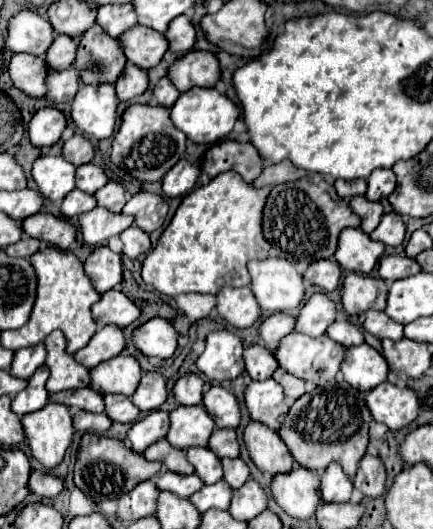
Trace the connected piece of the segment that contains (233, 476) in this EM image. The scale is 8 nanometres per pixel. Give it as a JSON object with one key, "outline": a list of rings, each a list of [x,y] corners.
{"outline":[[[222,458],[224,466],[224,480],[232,488],[240,488],[250,478],[250,468],[242,458]]]}

